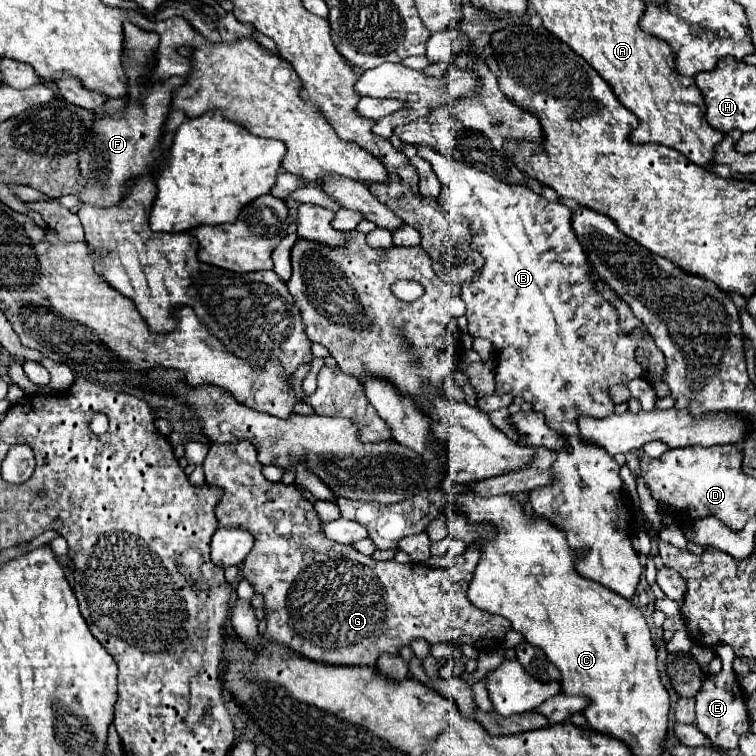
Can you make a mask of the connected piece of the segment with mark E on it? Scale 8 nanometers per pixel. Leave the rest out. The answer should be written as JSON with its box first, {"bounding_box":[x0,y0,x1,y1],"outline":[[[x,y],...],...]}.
{"bounding_box":[695,644,751,752],"outline":[[[719,644],[715,648],[715,652],[719,654],[723,668],[719,674],[709,674],[701,686],[701,690],[697,692],[695,700],[697,700],[697,716],[695,716],[695,726],[699,732],[703,732],[713,746],[725,750],[725,752],[735,752],[737,750],[737,742],[741,738],[741,734],[745,734],[751,726],[749,722],[749,714],[745,708],[745,692],[741,688],[741,684],[737,682],[737,676],[731,668],[731,662],[735,658],[731,646],[727,644]]]}

